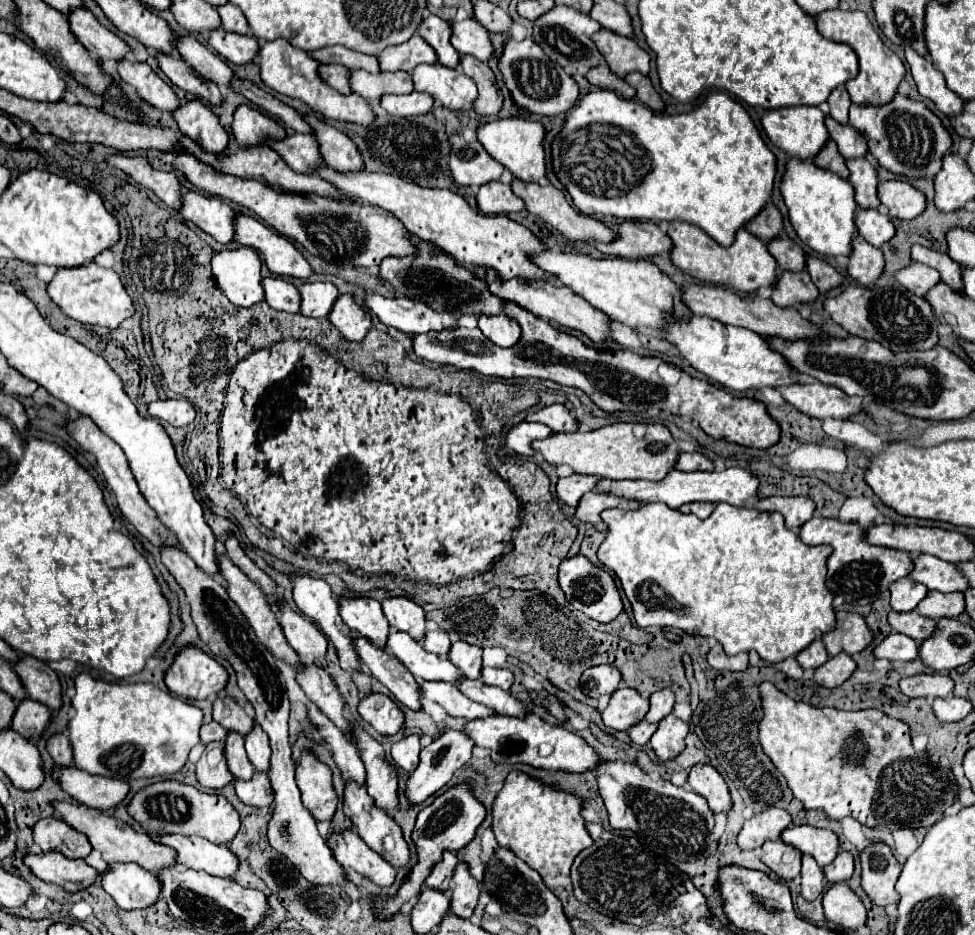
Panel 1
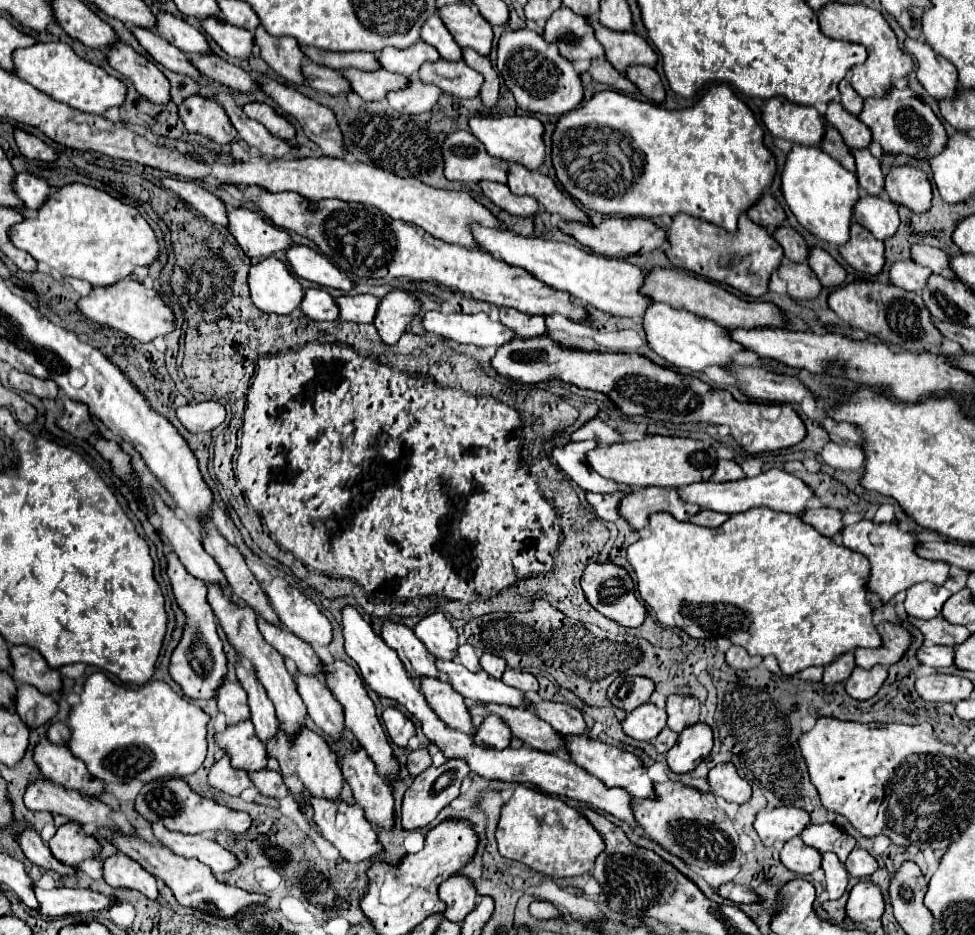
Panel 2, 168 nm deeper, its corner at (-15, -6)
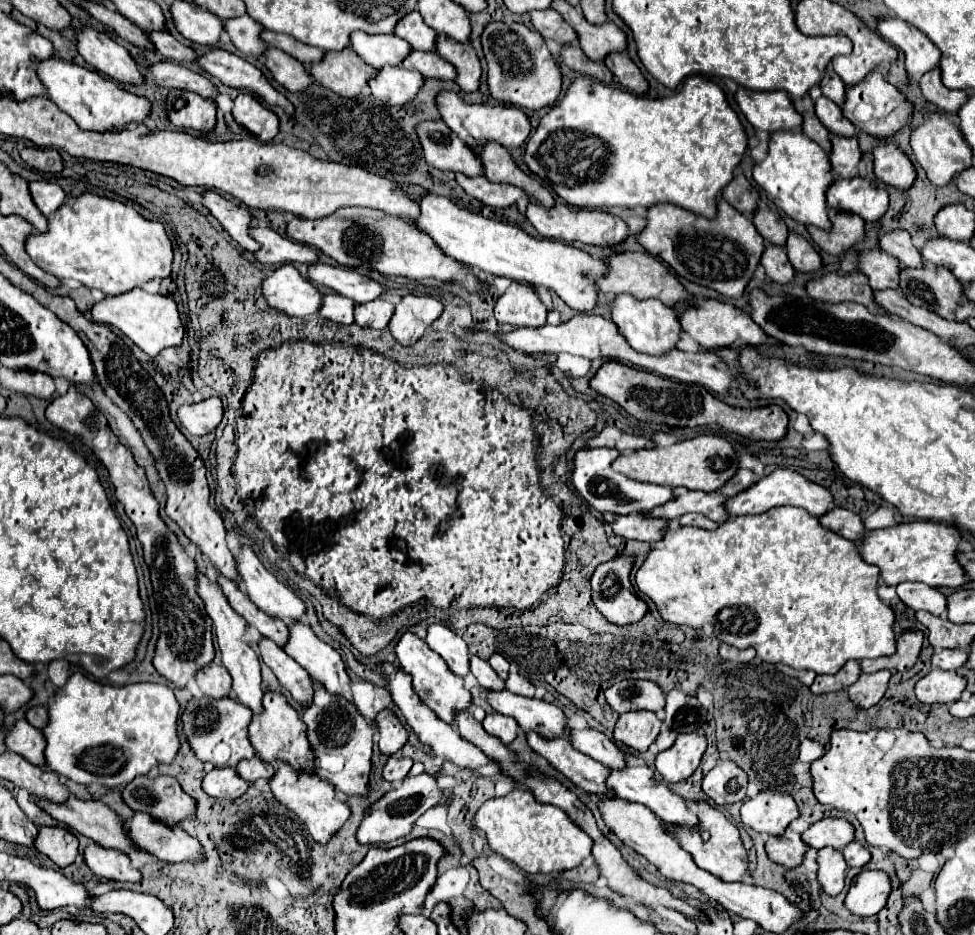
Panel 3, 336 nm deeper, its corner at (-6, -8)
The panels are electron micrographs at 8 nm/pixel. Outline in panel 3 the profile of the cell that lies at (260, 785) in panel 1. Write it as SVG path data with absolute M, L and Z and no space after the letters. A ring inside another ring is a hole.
M253 757L251 761L241 761L237 765L237 773L249 781L249 783L255 783L257 779L267 779L271 781L273 775L275 775L275 767L273 765L267 765L265 761L259 761L257 757Z

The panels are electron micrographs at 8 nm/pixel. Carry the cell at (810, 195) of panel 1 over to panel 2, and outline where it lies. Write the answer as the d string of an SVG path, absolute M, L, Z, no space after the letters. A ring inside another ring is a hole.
M792 145L780 173L780 189L798 223L812 235L820 237L822 241L834 243L836 247L844 245L850 239L852 207L860 197L858 179L828 153L820 151L820 147Z

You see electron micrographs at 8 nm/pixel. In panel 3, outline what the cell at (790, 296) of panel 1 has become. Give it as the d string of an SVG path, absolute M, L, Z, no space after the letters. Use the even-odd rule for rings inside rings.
M767 245L765 253L761 257L761 265L765 267L765 273L771 281L787 285L795 279L795 269L787 259L785 247L777 247L777 245Z

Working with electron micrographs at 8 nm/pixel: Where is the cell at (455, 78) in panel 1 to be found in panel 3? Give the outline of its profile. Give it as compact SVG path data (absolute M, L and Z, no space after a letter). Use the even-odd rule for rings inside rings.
M411 51L411 55L403 61L403 67L409 71L419 71L425 79L439 79L439 81L455 81L457 69L443 61L437 53L425 51Z

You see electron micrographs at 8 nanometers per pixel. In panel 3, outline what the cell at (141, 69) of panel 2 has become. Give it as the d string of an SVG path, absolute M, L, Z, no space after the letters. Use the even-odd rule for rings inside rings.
M83 29L79 33L79 45L77 45L81 57L103 75L129 85L143 85L143 75L129 55L129 51L113 41L109 35L99 33L95 29Z

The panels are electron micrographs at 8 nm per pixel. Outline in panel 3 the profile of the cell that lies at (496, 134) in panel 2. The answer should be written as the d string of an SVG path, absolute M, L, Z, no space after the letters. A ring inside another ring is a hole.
M443 91L437 97L439 103L439 111L443 121L451 127L451 131L457 133L459 139L463 139L473 151L481 151L483 145L495 141L507 149L519 149L523 147L523 143L527 141L529 133L531 133L531 125L529 119L523 111L519 111L517 107L503 107L503 105L467 105L461 101L459 95L451 93L451 91Z

